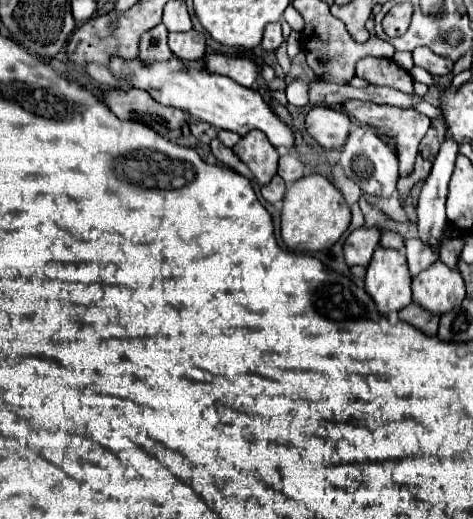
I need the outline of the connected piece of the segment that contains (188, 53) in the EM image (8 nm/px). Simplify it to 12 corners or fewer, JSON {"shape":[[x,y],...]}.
{"shape":[[193,29],[169,33],[169,47],[179,59],[205,55],[205,35]]}

